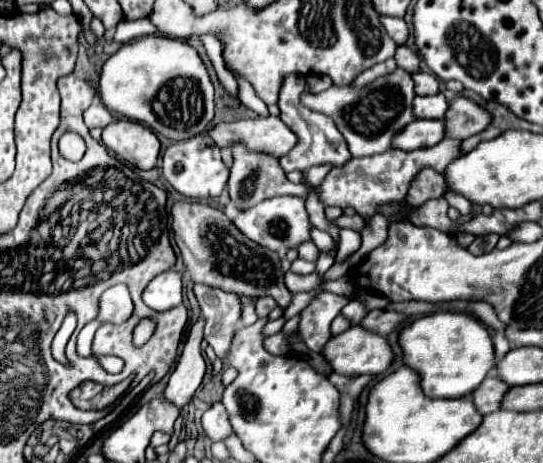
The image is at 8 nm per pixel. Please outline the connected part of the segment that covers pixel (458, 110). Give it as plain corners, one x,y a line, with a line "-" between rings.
456,97
450,103
450,109
446,111
446,123
450,125
450,131
446,131
446,137
468,139
484,131
490,125
490,119
492,115
482,105
466,97

